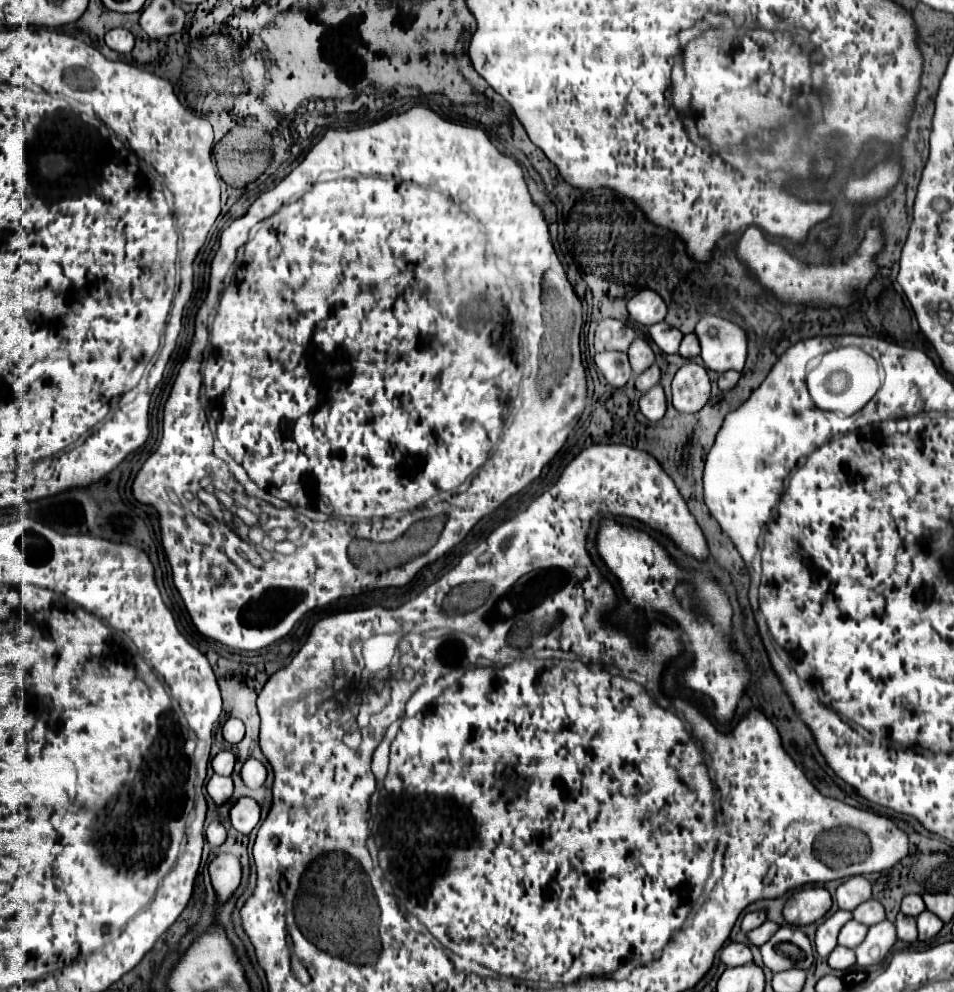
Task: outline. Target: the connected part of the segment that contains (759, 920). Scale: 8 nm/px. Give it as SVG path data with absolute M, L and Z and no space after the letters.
M749 912L749 914L745 914L743 920L741 920L741 930L743 930L743 932L749 932L749 930L761 926L763 922L765 922L765 914L763 914L763 912Z

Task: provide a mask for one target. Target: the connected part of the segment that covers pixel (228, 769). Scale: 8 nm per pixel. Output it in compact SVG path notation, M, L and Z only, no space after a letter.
M229 750L219 752L219 754L211 760L211 766L213 766L213 770L215 770L217 774L221 774L221 776L231 776L233 766L235 766L235 756L233 756L233 752L229 752Z

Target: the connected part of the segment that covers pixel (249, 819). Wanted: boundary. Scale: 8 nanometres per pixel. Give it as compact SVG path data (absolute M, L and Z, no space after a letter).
M239 798L231 808L231 824L237 832L249 834L261 816L261 806L253 798Z

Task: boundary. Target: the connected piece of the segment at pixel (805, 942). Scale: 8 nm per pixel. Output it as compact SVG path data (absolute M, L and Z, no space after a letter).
M781 926L763 946L763 964L771 972L791 968L807 970L813 964L813 950L809 938L797 926Z

